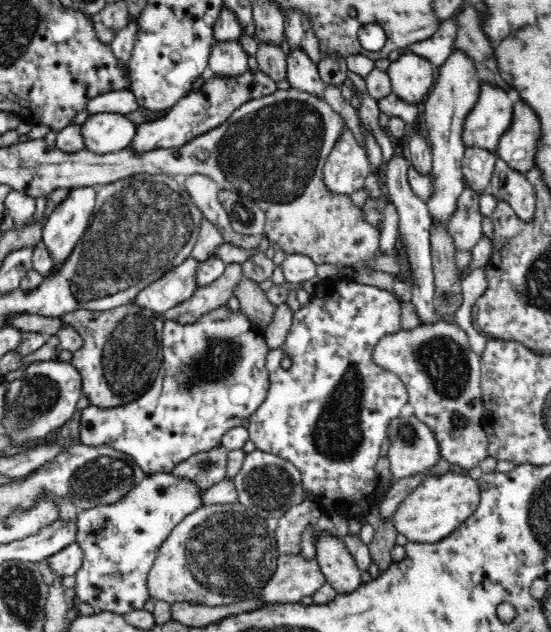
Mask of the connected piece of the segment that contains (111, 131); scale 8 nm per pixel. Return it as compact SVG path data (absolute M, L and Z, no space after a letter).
M117 113L92 114L80 125L85 150L111 154L125 150L134 140L136 124Z

